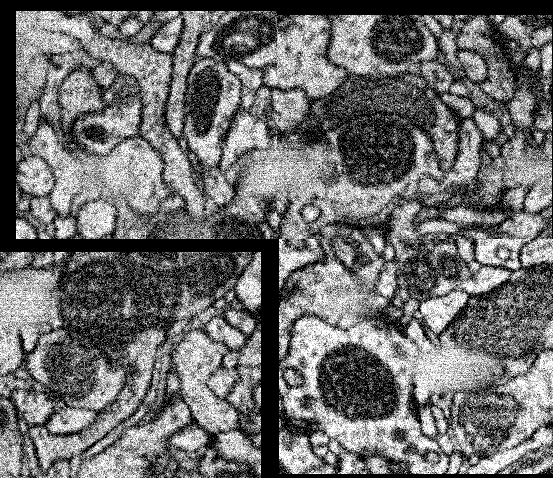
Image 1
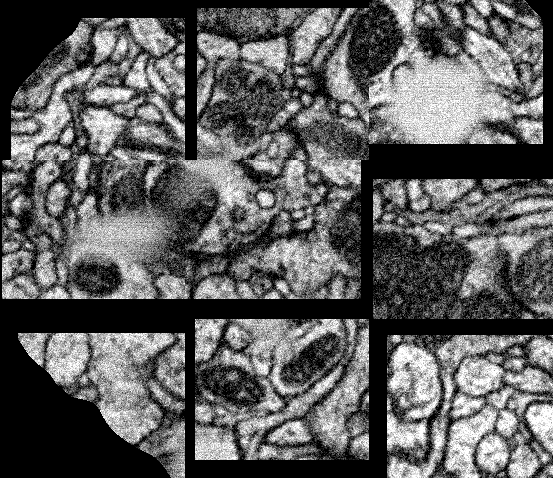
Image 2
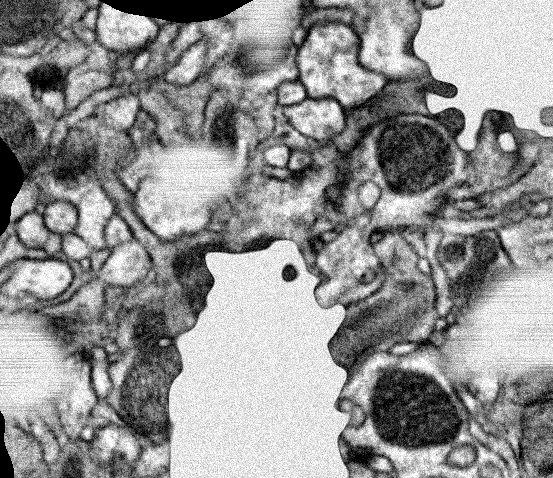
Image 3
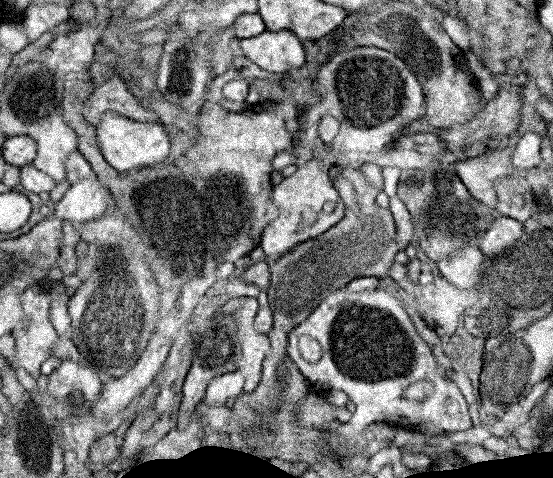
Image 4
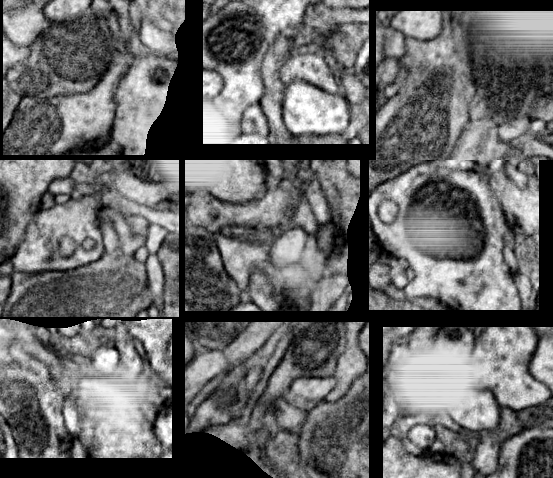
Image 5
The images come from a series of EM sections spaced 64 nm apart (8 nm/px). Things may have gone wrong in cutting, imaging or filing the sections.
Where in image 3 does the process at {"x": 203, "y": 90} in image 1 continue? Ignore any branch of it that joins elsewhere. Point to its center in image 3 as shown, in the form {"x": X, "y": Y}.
{"x": 229, "y": 141}

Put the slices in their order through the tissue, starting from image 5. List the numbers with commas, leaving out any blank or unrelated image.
5, 4, 3, 2, 1

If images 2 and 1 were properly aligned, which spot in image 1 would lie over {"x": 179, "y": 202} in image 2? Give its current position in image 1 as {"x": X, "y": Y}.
{"x": 381, "y": 147}

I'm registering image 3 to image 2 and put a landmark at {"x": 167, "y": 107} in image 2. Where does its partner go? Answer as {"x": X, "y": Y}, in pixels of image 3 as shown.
{"x": 533, "y": 226}

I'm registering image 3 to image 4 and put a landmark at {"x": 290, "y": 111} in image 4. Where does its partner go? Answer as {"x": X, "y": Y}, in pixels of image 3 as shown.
{"x": 332, "y": 177}

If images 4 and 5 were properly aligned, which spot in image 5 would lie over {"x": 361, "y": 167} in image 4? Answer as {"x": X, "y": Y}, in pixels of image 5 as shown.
{"x": 131, "y": 217}

